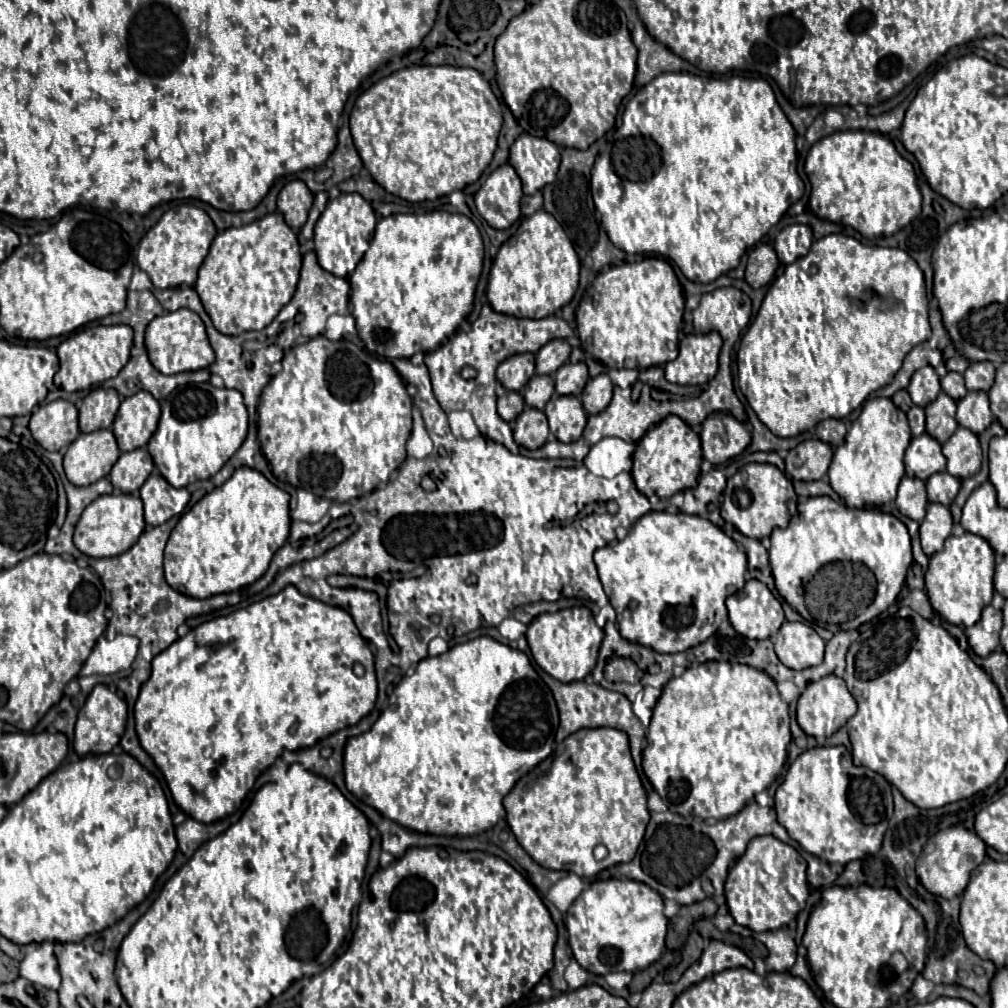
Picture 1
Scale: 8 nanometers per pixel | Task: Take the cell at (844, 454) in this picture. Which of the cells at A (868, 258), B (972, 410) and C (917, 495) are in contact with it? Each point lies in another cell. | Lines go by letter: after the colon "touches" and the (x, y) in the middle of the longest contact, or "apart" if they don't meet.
A: touches (863, 404)
B: apart
C: touches (897, 488)

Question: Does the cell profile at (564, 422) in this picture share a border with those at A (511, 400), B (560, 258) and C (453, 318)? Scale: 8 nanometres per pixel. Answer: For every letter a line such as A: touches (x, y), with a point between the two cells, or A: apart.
A: apart
B: apart
C: apart

